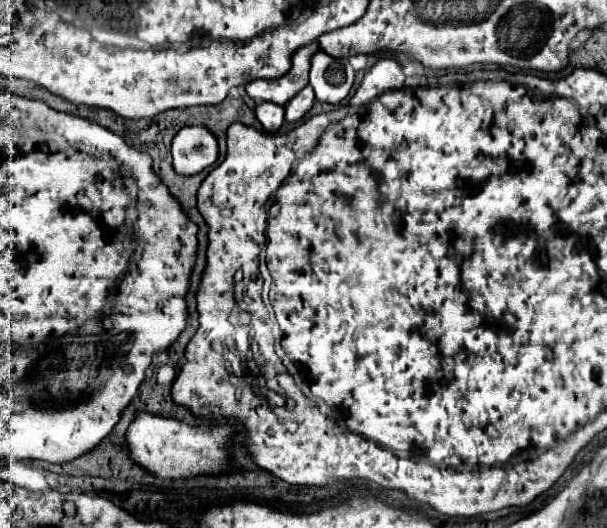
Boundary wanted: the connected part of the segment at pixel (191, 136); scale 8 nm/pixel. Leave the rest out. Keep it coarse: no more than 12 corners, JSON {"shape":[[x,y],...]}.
{"shape":[[204,126],[172,140],[172,168],[192,176],[214,164],[218,142]]}

